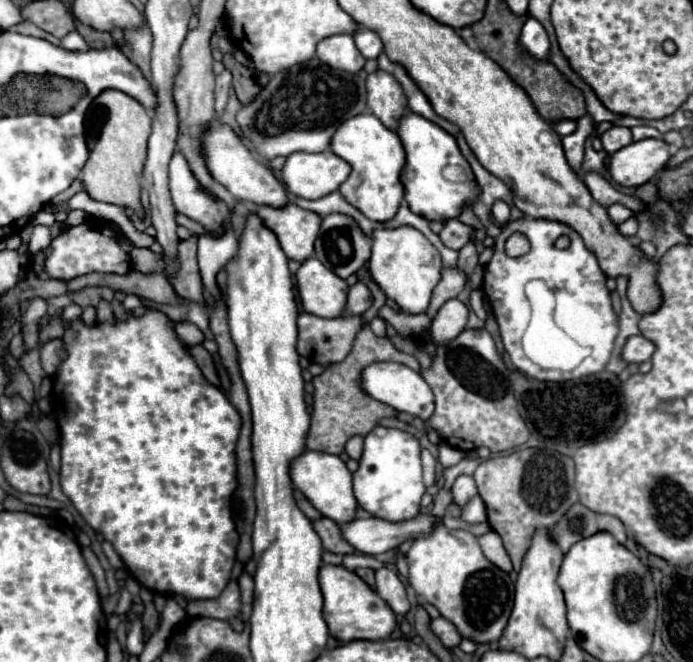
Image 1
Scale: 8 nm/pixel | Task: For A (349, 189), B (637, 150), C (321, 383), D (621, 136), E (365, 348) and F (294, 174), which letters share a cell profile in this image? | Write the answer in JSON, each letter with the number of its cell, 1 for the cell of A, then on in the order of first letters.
{"A":1,"B":2,"C":3,"D":4,"E":3,"F":5}

